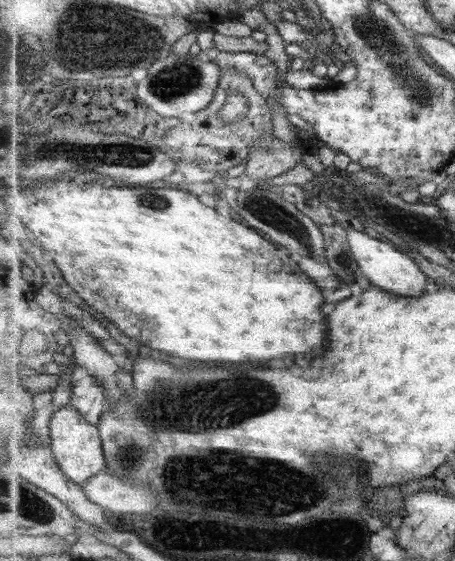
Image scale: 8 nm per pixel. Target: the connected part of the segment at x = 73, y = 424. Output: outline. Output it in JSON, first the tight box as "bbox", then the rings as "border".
{"bbox":[50,405,106,484],"border":[[[69,405],[54,412],[50,421],[50,438],[55,459],[63,473],[73,481],[85,484],[87,480],[98,476],[106,466],[106,453],[102,446],[102,437],[97,424],[90,422],[78,409]]]}

